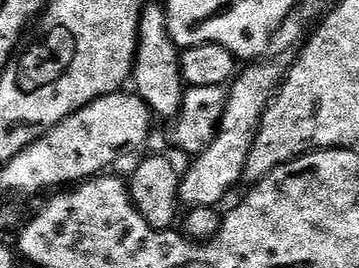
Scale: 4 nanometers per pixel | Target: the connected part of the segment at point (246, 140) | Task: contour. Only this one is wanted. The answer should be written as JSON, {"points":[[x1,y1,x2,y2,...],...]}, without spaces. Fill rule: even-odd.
{"points":[[268,61,245,65,248,67,245,70,243,67,227,87,228,99,216,128,216,135,201,154,195,155,189,161,192,163,189,164,188,171,180,174,180,201,185,207,197,210,207,206,219,207,220,201,236,185,241,185,256,129,260,126,266,108,272,103,272,97,276,95,286,77,283,69,279,70,274,63]]}

